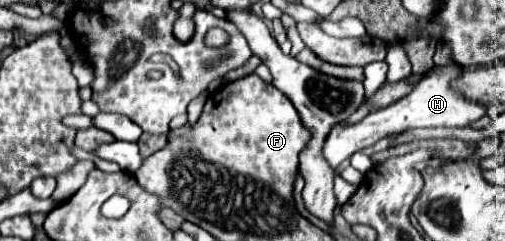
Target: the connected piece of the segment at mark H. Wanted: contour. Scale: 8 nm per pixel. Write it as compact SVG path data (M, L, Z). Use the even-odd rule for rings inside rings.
M454 63L434 67L434 69L430 69L430 73L426 73L426 77L416 85L414 93L410 93L408 97L396 101L390 107L384 107L384 109L368 113L368 117L364 117L356 125L338 125L338 127L334 127L330 131L330 135L324 141L322 155L324 155L326 163L330 165L330 169L334 171L334 193L336 193L336 199L338 199L340 205L346 203L350 199L350 195L356 191L356 185L350 185L348 181L344 181L336 173L336 167L344 159L352 157L352 153L362 151L362 149L374 145L376 141L380 141L380 139L384 139L384 137L388 137L392 133L394 135L402 133L406 129L414 129L414 127L466 127L472 121L488 115L488 105L470 101L460 91L456 91L452 87L452 81L456 81L460 77L460 73L462 73L462 69L458 65L454 65Z

